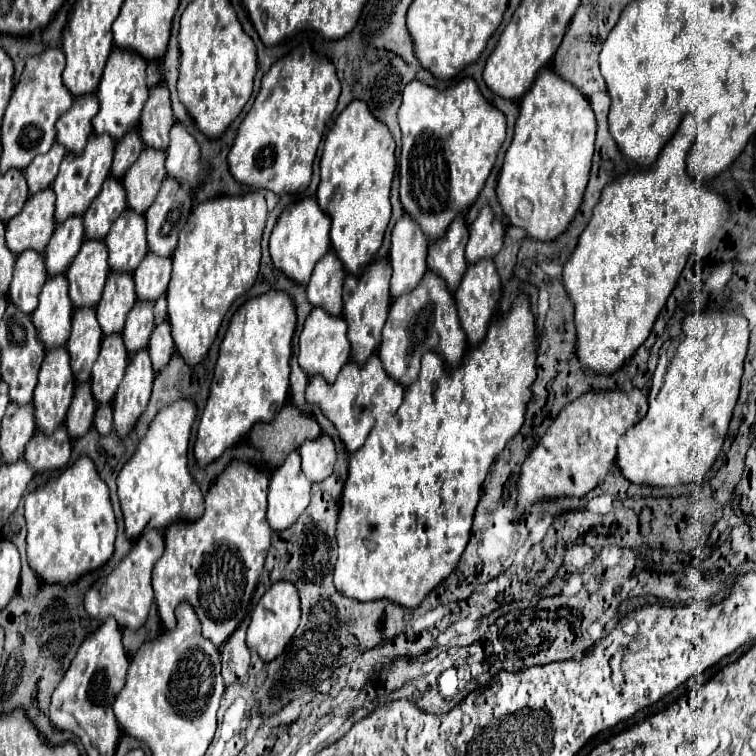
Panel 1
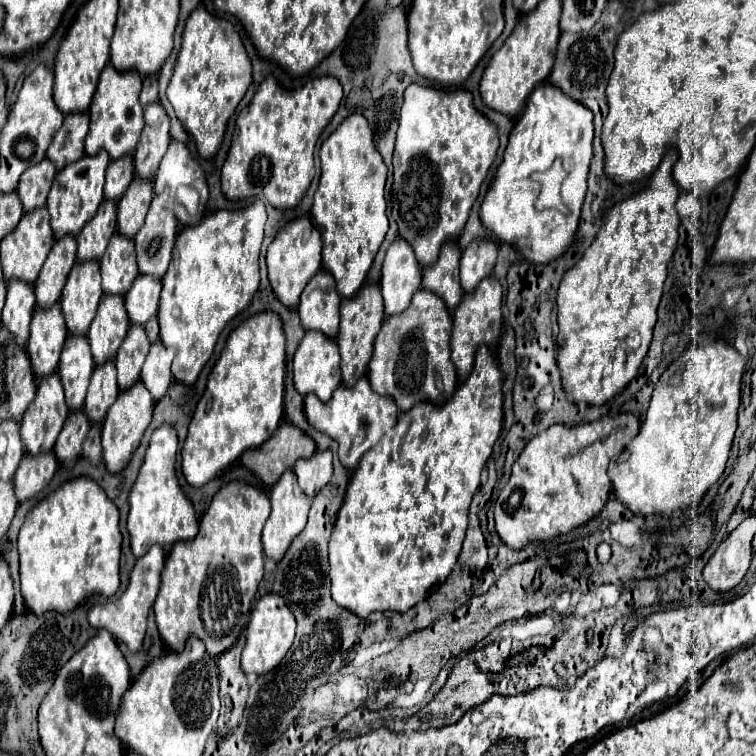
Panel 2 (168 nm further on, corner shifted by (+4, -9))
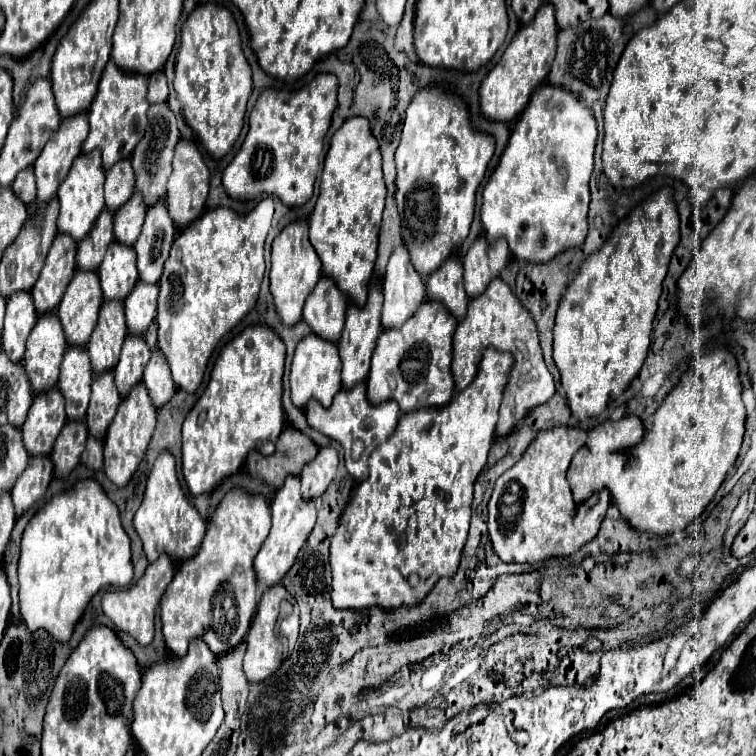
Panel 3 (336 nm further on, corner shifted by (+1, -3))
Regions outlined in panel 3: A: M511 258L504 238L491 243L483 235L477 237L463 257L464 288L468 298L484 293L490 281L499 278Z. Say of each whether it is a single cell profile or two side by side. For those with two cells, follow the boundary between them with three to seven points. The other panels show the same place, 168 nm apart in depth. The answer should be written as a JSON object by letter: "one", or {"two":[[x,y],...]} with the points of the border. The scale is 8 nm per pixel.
{"A":"one"}

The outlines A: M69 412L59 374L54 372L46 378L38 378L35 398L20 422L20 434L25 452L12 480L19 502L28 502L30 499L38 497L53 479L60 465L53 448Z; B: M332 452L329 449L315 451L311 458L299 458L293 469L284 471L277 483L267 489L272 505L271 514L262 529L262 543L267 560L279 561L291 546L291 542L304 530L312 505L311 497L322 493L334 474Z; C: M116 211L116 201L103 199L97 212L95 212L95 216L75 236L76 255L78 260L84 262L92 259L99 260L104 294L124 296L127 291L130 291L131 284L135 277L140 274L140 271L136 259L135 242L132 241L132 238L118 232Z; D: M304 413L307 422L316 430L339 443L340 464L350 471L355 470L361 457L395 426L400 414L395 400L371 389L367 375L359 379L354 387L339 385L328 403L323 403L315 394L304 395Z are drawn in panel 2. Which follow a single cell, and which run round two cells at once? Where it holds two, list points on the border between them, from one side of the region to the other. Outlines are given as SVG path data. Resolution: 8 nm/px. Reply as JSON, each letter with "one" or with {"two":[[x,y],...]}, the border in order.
{"A":{"two":[[52,450],[39,454],[25,452]]},"B":{"two":[[292,469],[297,485],[310,497]]},"C":{"two":[[117,232],[110,237],[99,260]]},"D":"one"}

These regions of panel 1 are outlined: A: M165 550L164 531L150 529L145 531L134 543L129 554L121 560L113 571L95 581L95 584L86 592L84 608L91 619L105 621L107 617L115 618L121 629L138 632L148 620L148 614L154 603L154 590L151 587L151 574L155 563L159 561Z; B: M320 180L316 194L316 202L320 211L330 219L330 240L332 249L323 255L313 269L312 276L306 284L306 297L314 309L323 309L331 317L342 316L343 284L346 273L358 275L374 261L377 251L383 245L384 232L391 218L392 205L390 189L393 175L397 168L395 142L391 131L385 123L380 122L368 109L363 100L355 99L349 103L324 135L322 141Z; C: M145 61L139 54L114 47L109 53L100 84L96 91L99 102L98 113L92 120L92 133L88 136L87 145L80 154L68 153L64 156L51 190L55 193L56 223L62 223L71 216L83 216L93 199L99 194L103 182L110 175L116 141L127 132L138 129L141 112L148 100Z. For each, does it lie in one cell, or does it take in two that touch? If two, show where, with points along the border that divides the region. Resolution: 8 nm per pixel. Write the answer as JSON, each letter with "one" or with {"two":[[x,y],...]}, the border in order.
{"A":"one","B":{"two":[[332,249],[339,261],[345,273]]},"C":{"two":[[92,133],[94,132],[97,135],[107,133],[115,141]]}}

